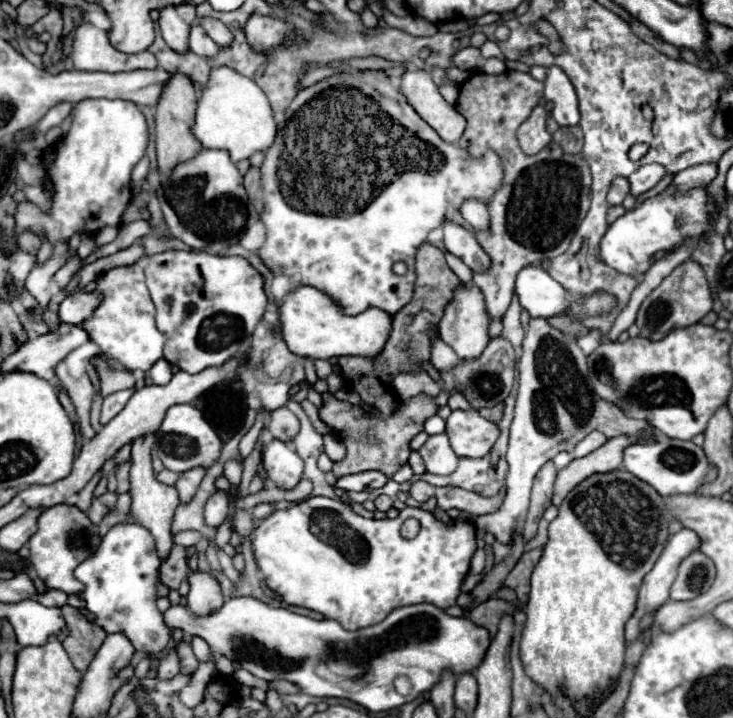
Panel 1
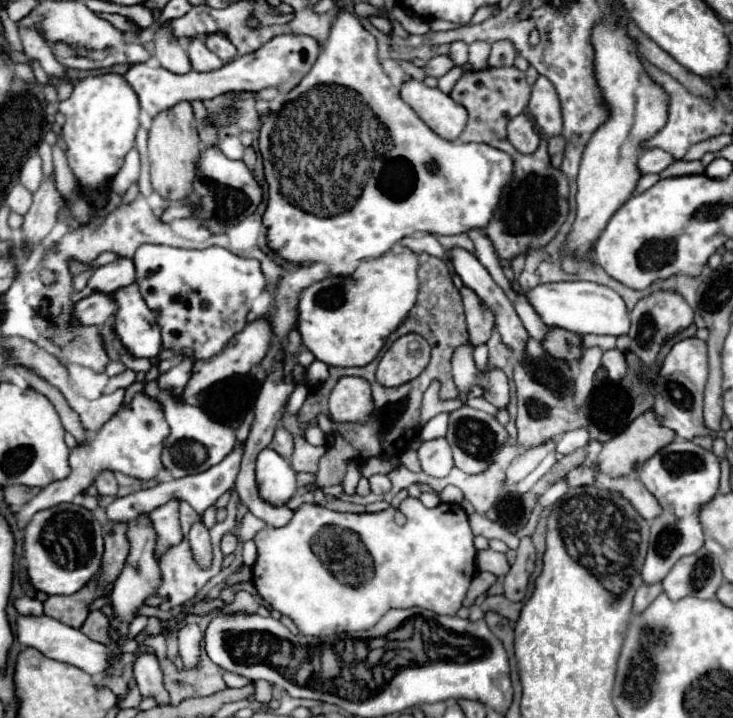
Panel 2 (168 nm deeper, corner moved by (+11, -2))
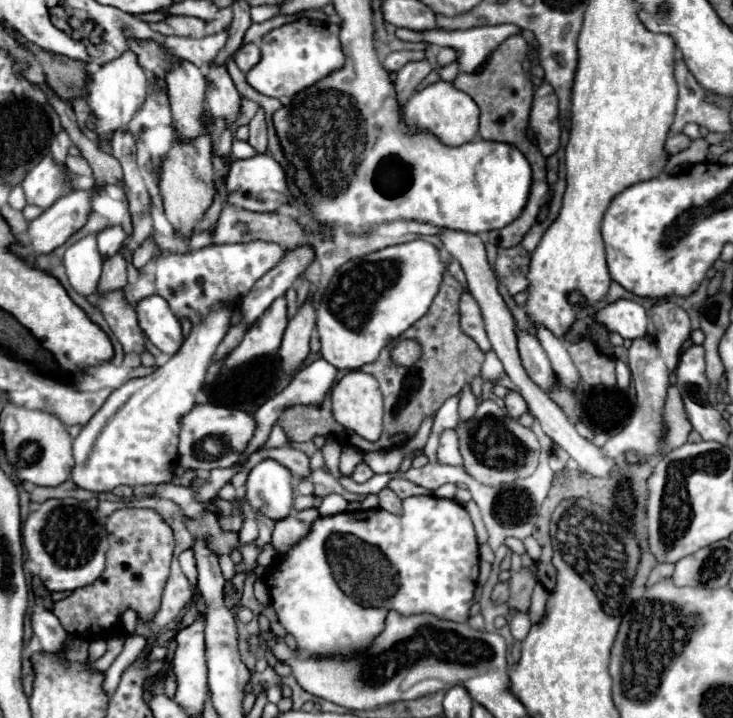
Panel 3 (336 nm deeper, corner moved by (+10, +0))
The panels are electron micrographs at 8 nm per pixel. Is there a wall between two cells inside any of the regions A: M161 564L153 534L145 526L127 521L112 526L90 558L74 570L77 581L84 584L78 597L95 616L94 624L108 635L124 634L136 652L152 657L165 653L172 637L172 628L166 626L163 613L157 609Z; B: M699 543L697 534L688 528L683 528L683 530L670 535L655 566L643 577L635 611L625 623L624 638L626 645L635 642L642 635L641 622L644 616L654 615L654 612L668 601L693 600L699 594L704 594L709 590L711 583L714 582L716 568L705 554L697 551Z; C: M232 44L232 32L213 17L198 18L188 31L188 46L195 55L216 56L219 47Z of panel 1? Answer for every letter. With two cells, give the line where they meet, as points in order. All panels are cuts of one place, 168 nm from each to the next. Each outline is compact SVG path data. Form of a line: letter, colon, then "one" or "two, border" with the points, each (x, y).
A: one
B: two, border (696, 551), (691, 551), (677, 566), (676, 574), (669, 589), (670, 600)
C: two, border (197, 21), (198, 25), (220, 46)

